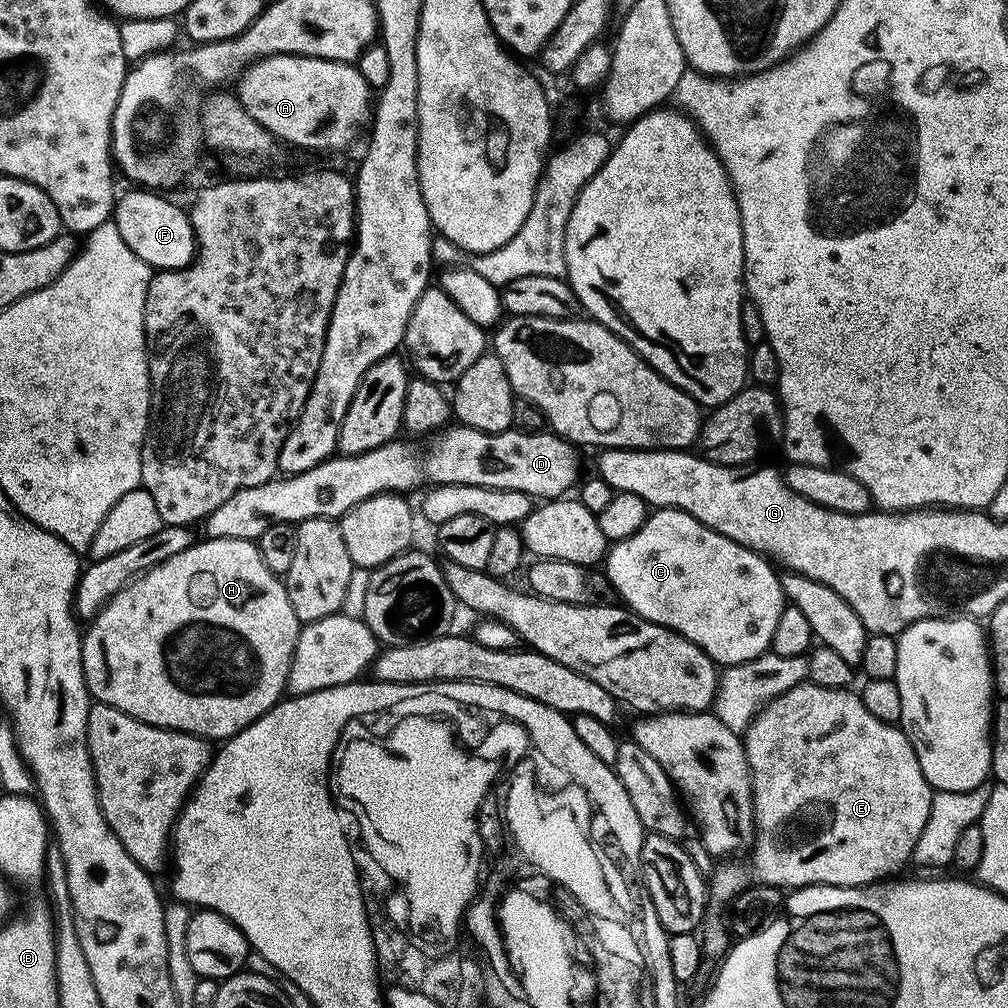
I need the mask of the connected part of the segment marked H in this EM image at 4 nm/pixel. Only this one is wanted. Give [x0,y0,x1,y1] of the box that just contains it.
[83,538,302,742]

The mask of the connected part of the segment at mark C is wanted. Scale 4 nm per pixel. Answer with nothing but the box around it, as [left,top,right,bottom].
[607,510,786,666]

